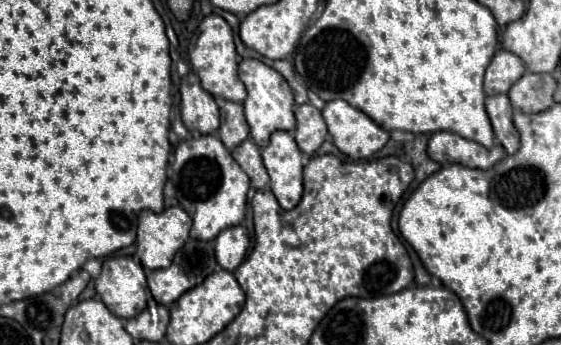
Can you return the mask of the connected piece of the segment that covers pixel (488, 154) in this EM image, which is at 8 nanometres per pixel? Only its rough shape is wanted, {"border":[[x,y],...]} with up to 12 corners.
{"border":[[447,131],[431,135],[427,153],[440,164],[491,169],[505,155]]}

